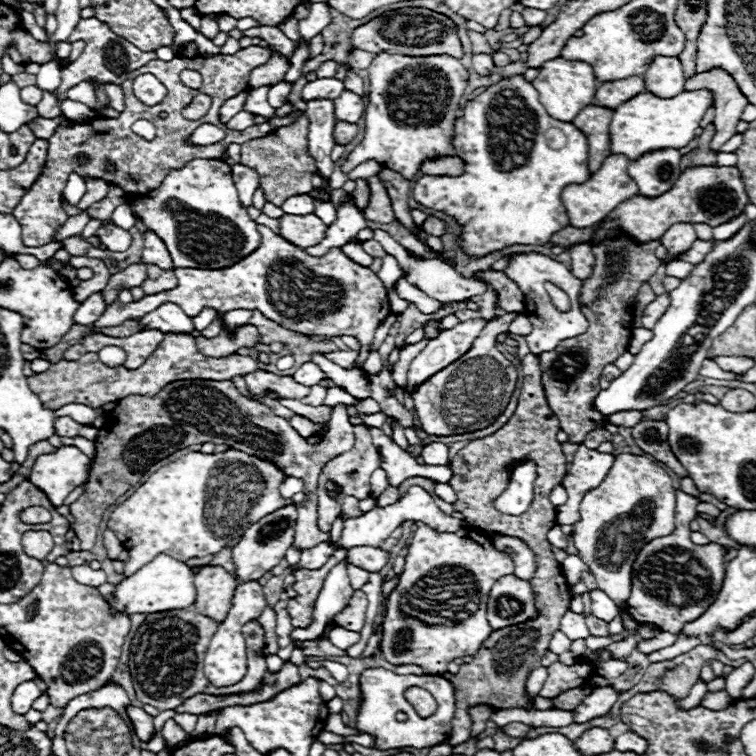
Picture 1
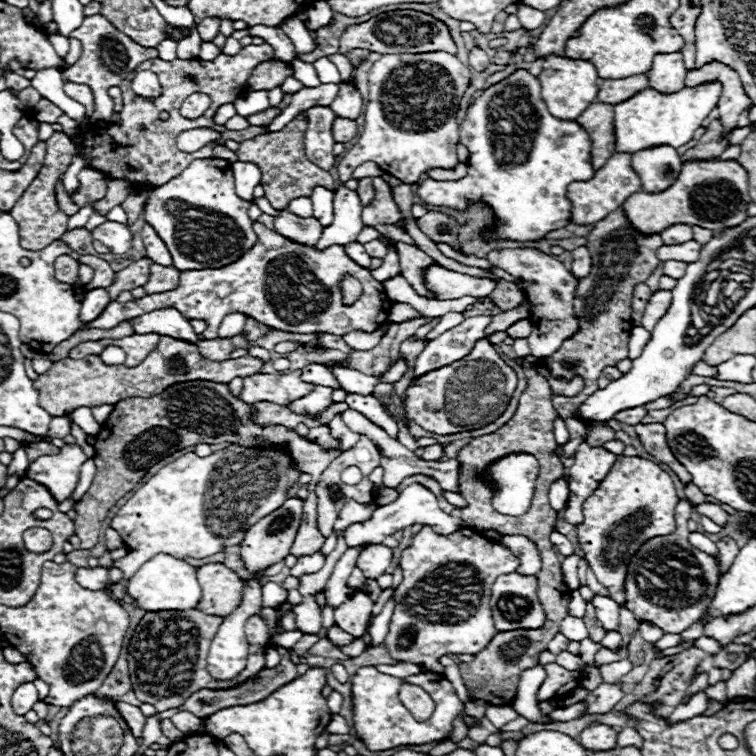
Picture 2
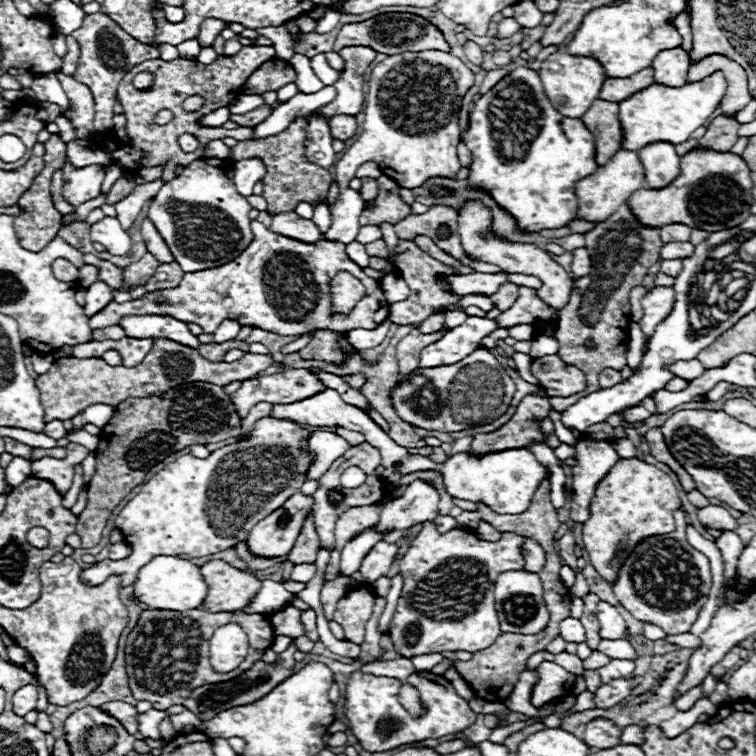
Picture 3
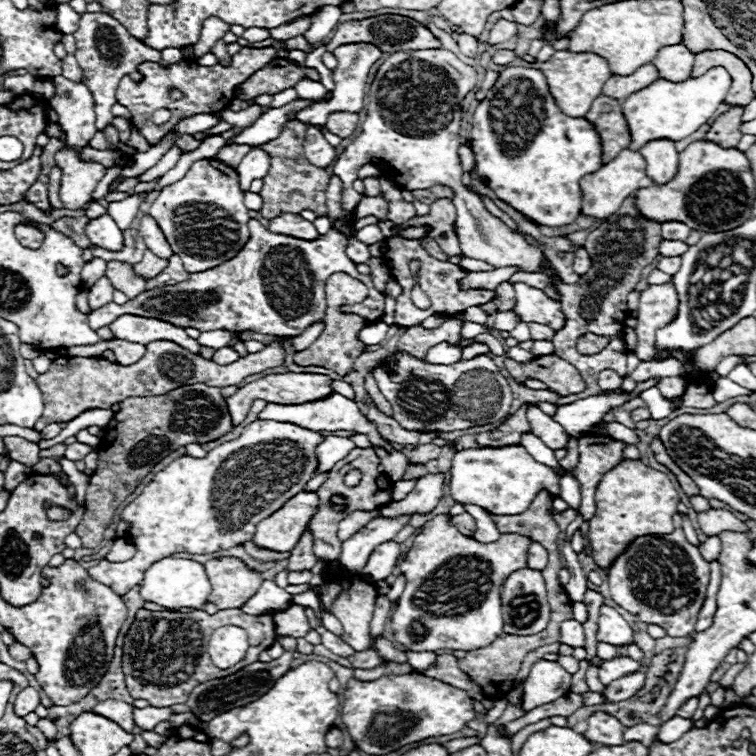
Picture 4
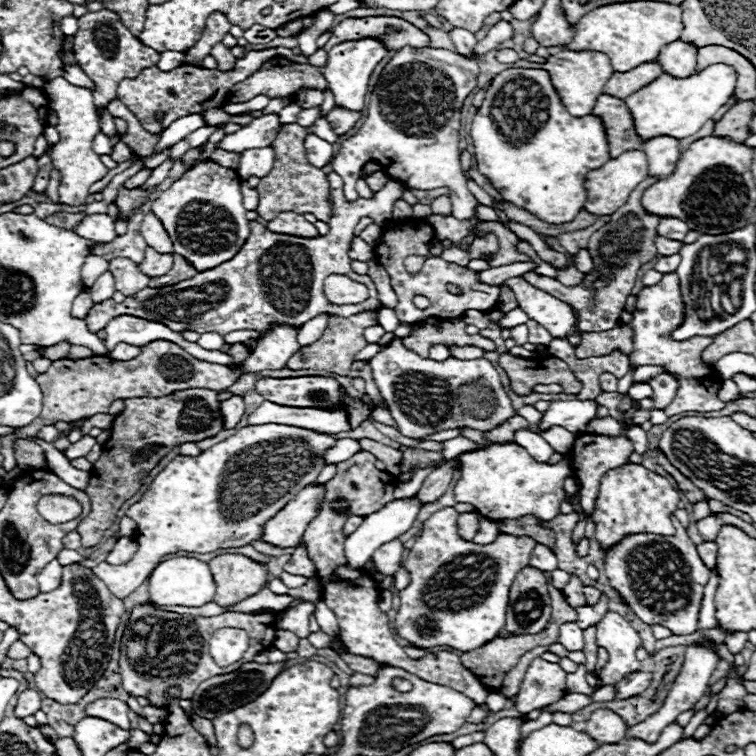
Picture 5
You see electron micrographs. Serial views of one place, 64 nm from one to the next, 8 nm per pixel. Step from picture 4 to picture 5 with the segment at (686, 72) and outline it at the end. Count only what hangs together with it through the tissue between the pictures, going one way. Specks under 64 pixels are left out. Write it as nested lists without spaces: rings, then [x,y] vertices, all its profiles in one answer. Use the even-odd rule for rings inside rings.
[[[676,40],[660,50],[656,62],[660,62],[662,72],[672,74],[674,78],[688,78],[696,72],[696,56],[698,48]]]

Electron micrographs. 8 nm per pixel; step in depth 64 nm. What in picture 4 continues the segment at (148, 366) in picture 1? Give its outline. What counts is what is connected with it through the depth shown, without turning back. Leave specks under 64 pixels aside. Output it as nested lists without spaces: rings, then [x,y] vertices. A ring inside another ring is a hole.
[[[168,340],[150,342],[146,346],[144,358],[132,366],[110,364],[100,356],[98,358],[70,358],[70,356],[56,358],[50,364],[50,370],[36,378],[44,398],[44,414],[40,422],[36,422],[36,430],[40,432],[46,424],[52,424],[52,422],[70,422],[72,418],[76,418],[80,412],[88,408],[96,408],[96,406],[112,408],[114,404],[120,404],[124,398],[130,398],[130,396],[160,396],[174,388],[180,388],[182,384],[204,382],[216,388],[240,384],[246,376],[280,366],[282,362],[284,362],[284,350],[280,348],[280,344],[270,344],[262,352],[242,356],[236,362],[222,366],[202,358],[200,354],[192,354]]]

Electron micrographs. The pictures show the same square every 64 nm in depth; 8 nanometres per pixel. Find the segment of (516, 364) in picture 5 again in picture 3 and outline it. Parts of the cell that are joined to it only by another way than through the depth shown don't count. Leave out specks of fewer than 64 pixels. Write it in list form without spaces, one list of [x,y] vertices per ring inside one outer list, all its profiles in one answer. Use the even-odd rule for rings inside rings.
[[[558,356],[536,358],[530,370],[546,386],[548,396],[572,396],[586,388],[584,374],[578,368],[564,368]]]

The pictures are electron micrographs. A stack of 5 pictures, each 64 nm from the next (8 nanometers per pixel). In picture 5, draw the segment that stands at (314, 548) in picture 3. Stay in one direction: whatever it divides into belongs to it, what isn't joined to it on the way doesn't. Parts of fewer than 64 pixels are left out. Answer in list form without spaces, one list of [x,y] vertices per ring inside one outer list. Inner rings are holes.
[[[298,544],[298,546],[294,548],[294,554],[292,554],[292,558],[288,560],[288,564],[284,566],[284,570],[290,572],[290,574],[308,576],[308,578],[312,578],[312,576],[316,574],[316,566],[314,566],[314,562],[308,558],[304,544]]]

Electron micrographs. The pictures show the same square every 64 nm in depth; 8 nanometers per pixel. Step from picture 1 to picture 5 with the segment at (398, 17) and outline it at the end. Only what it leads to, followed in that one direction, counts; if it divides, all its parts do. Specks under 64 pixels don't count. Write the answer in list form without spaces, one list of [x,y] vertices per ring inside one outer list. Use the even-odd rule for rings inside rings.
[[[368,16],[346,18],[332,28],[332,36],[324,46],[330,50],[336,42],[348,42],[356,38],[380,38],[388,50],[400,50],[404,46],[430,46],[430,38],[414,24],[396,16]]]

